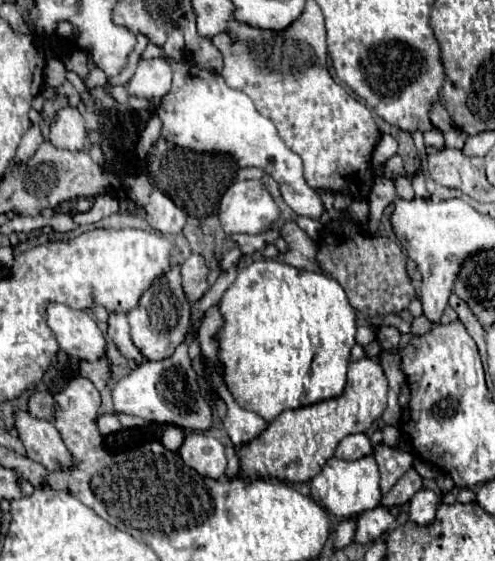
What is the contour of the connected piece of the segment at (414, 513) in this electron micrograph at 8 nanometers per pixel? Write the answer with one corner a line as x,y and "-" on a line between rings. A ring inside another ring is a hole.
421,489
419,493
415,493
415,497
409,503
411,521
415,521
417,525
431,525
435,521
435,511
439,503
441,499
433,491

